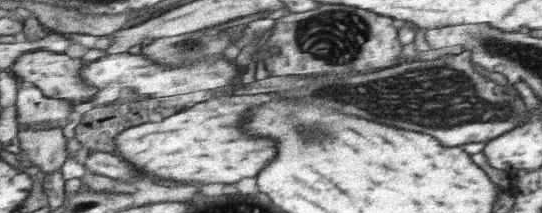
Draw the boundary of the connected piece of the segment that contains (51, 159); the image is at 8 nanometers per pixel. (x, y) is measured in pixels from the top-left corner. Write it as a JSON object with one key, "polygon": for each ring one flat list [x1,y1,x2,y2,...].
{"polygon":[[22,125,19,138,22,152,18,158,28,165,35,165,45,173,55,173,67,163,68,139,62,129,39,130,34,125]]}

